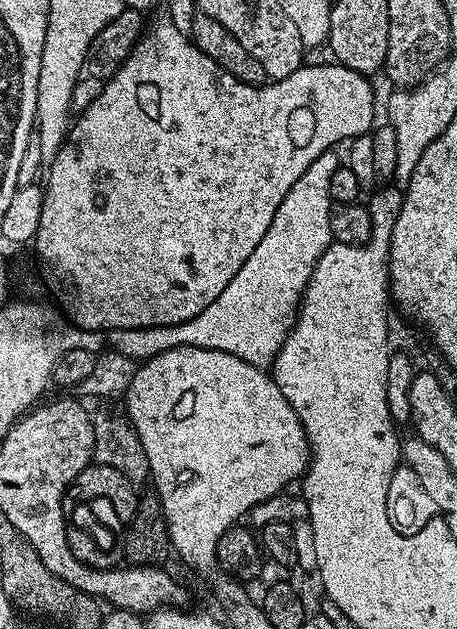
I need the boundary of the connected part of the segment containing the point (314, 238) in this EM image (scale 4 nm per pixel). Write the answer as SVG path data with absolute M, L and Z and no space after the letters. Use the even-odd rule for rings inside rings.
M328 151L309 163L305 175L301 175L301 179L289 187L289 195L281 199L281 207L277 207L269 231L265 231L261 243L257 243L257 251L241 263L241 271L229 279L229 287L225 287L225 291L221 291L201 315L176 325L106 330L105 341L110 352L125 355L132 363L142 363L161 355L161 351L188 345L225 351L237 355L237 359L245 359L250 365L270 366L295 326L303 293L317 259L321 259L323 251L333 244L330 231L333 202L329 195L329 179L333 171L341 168L341 161L335 155Z

